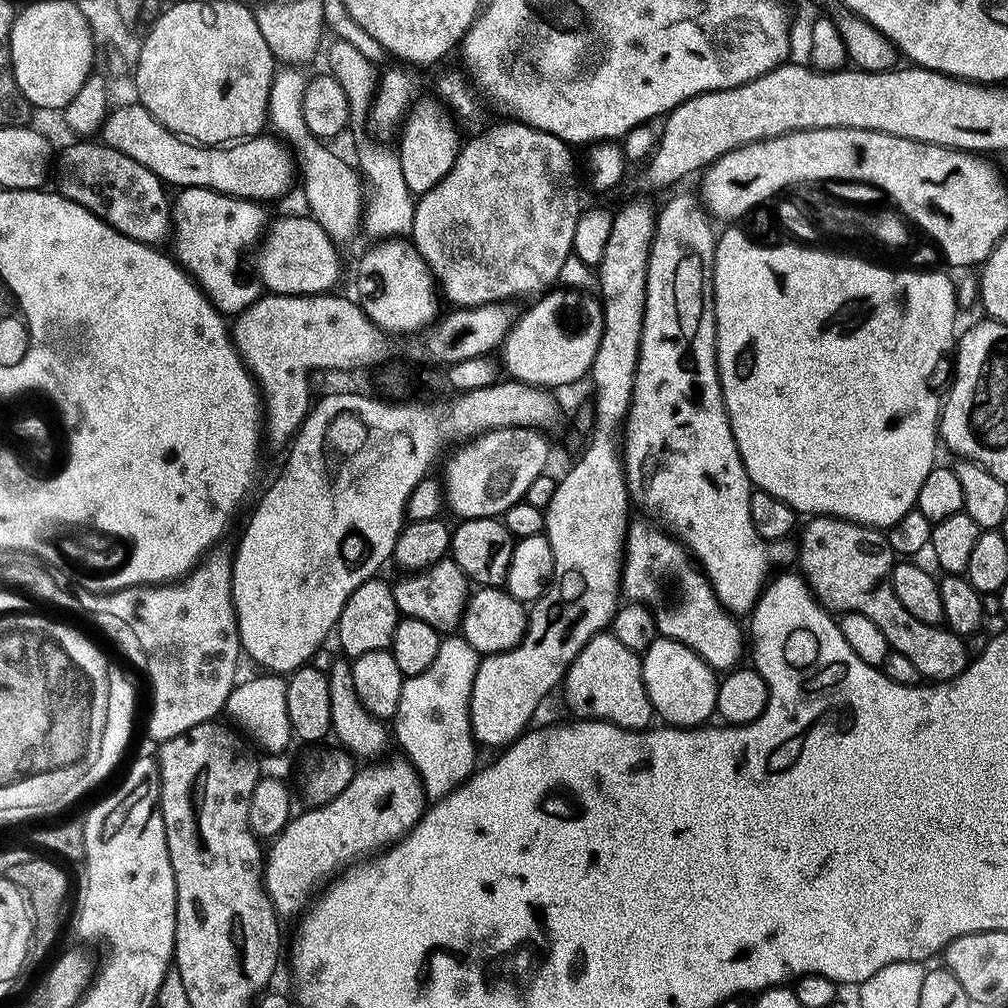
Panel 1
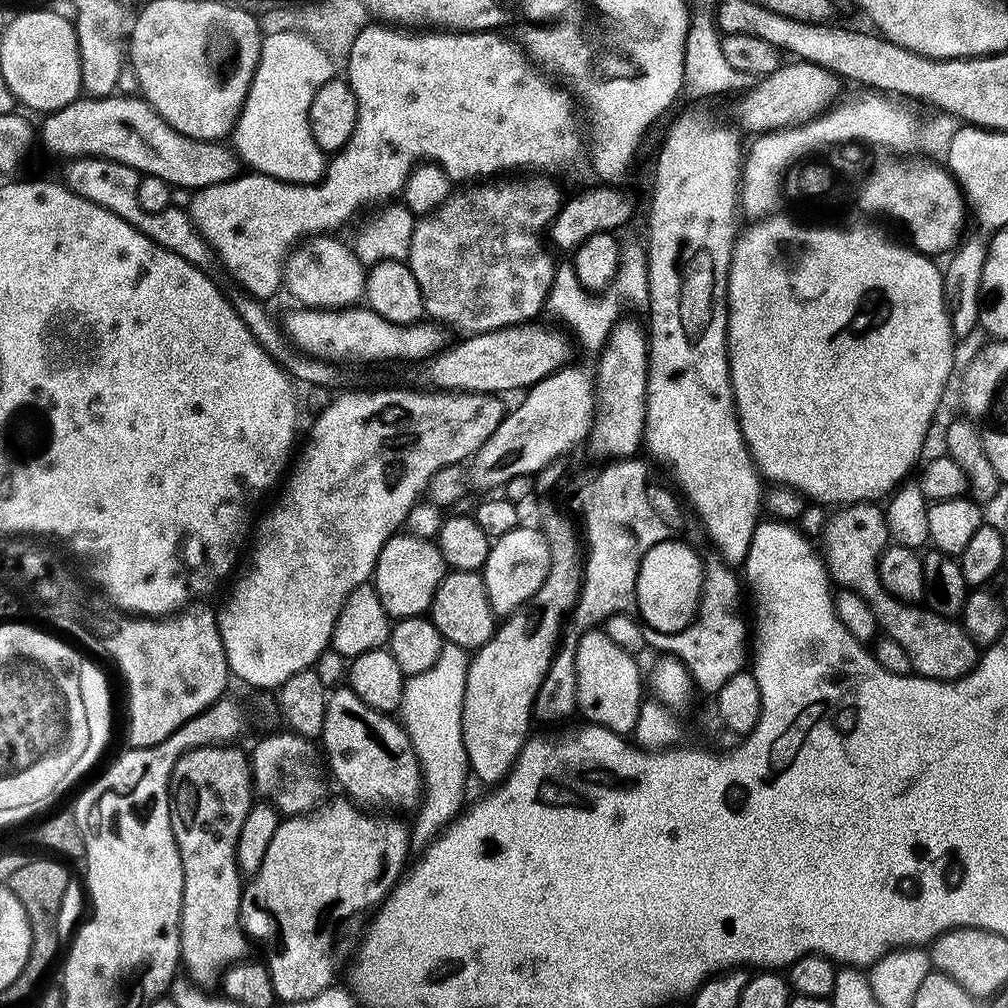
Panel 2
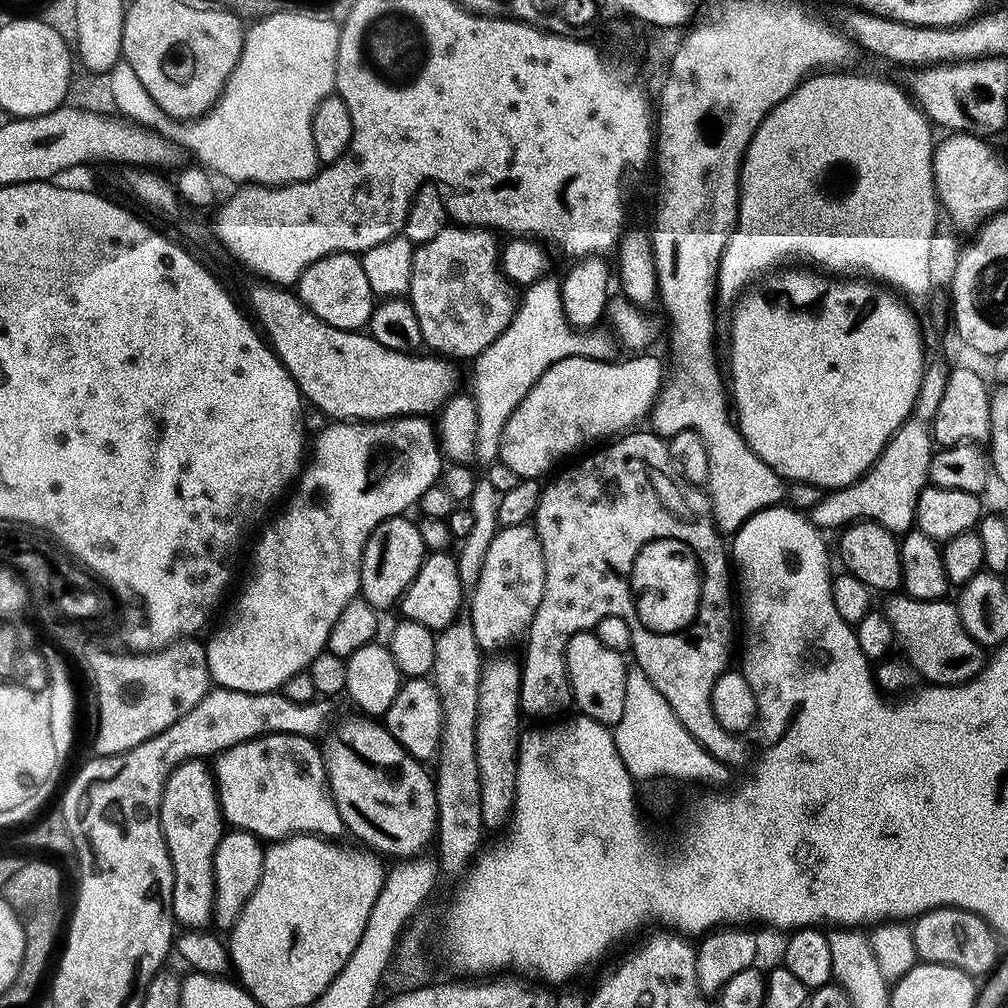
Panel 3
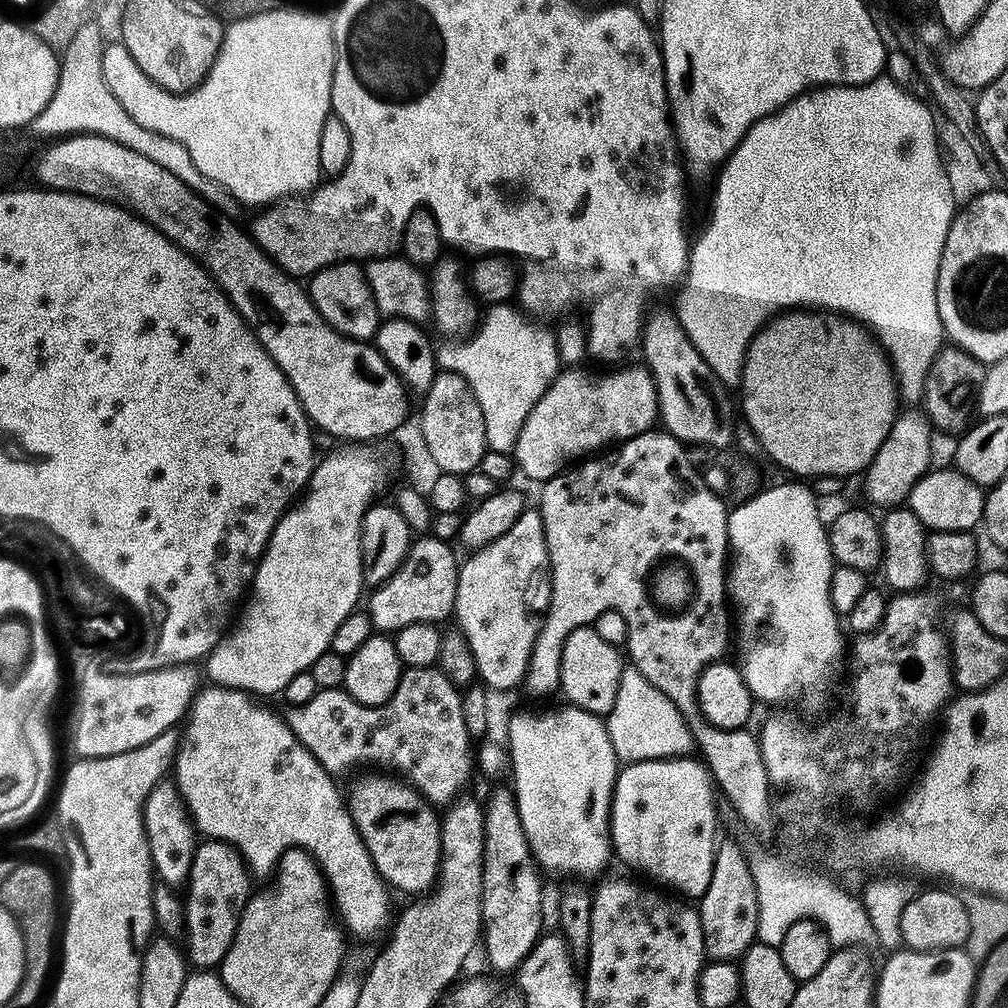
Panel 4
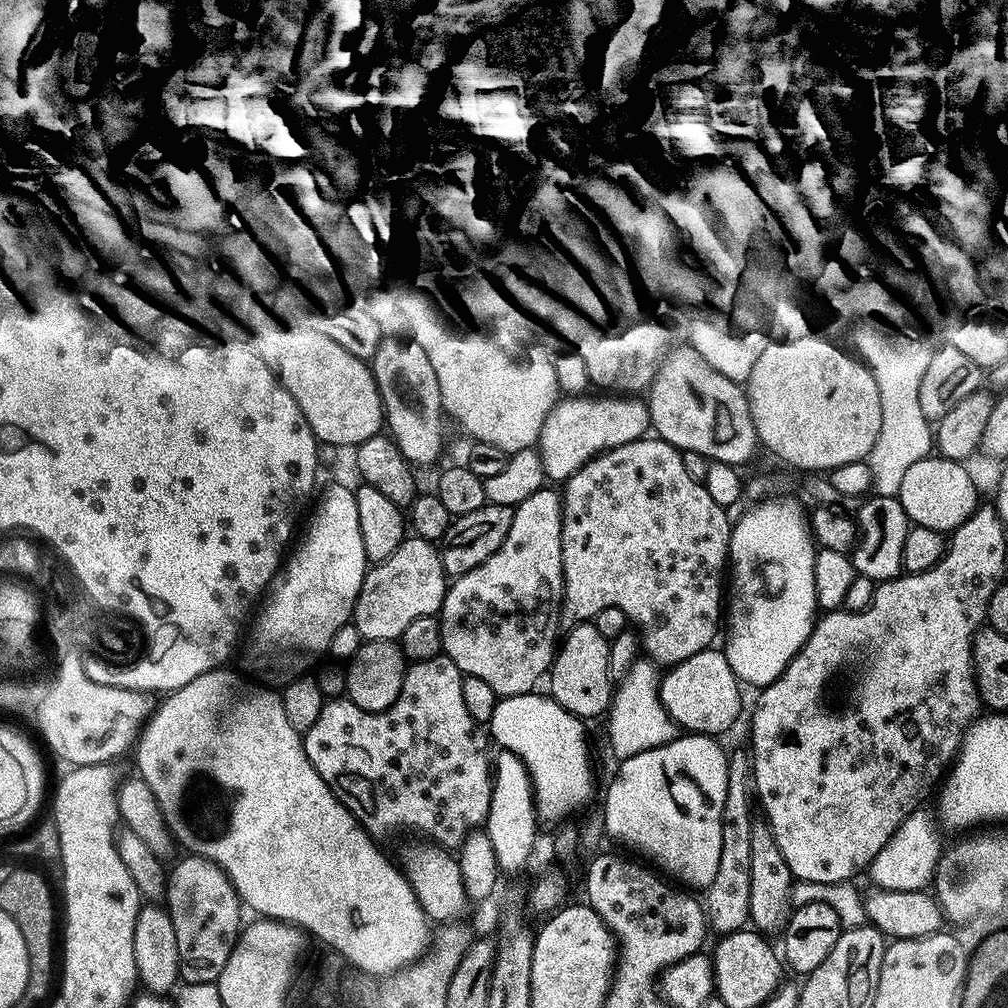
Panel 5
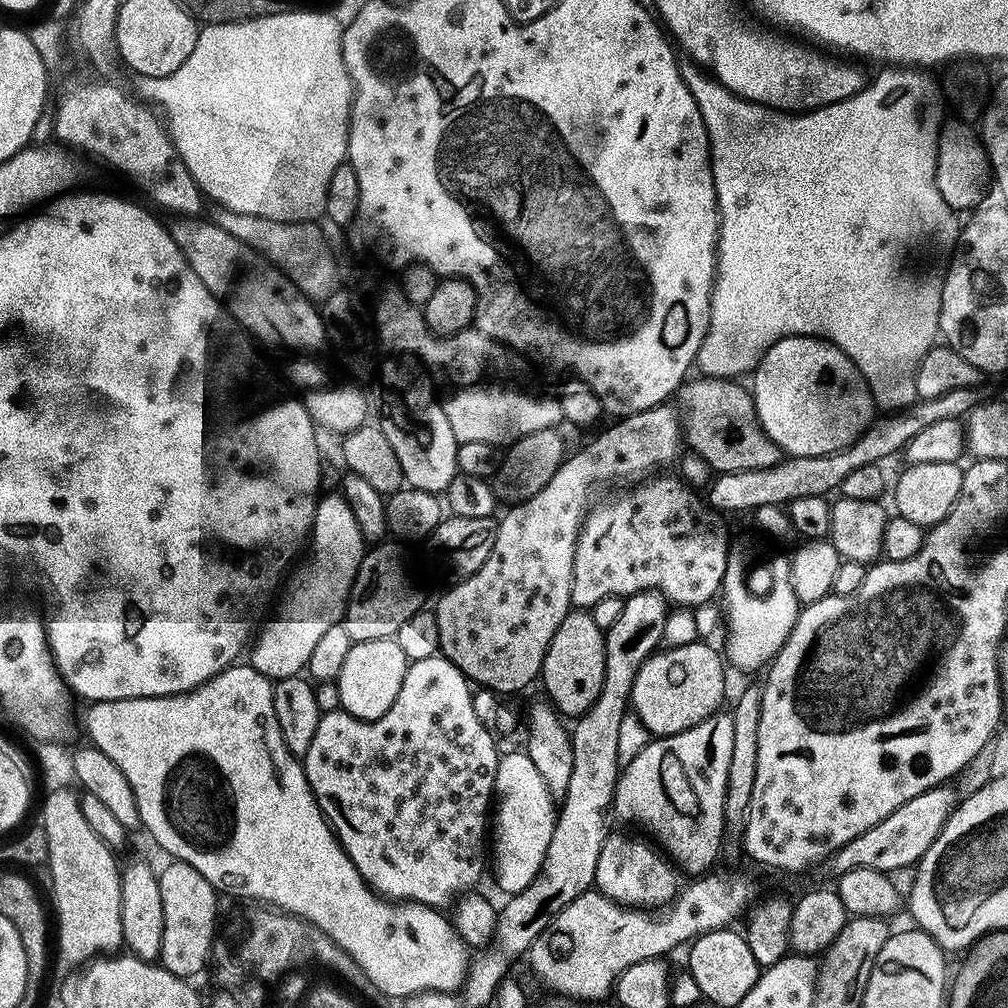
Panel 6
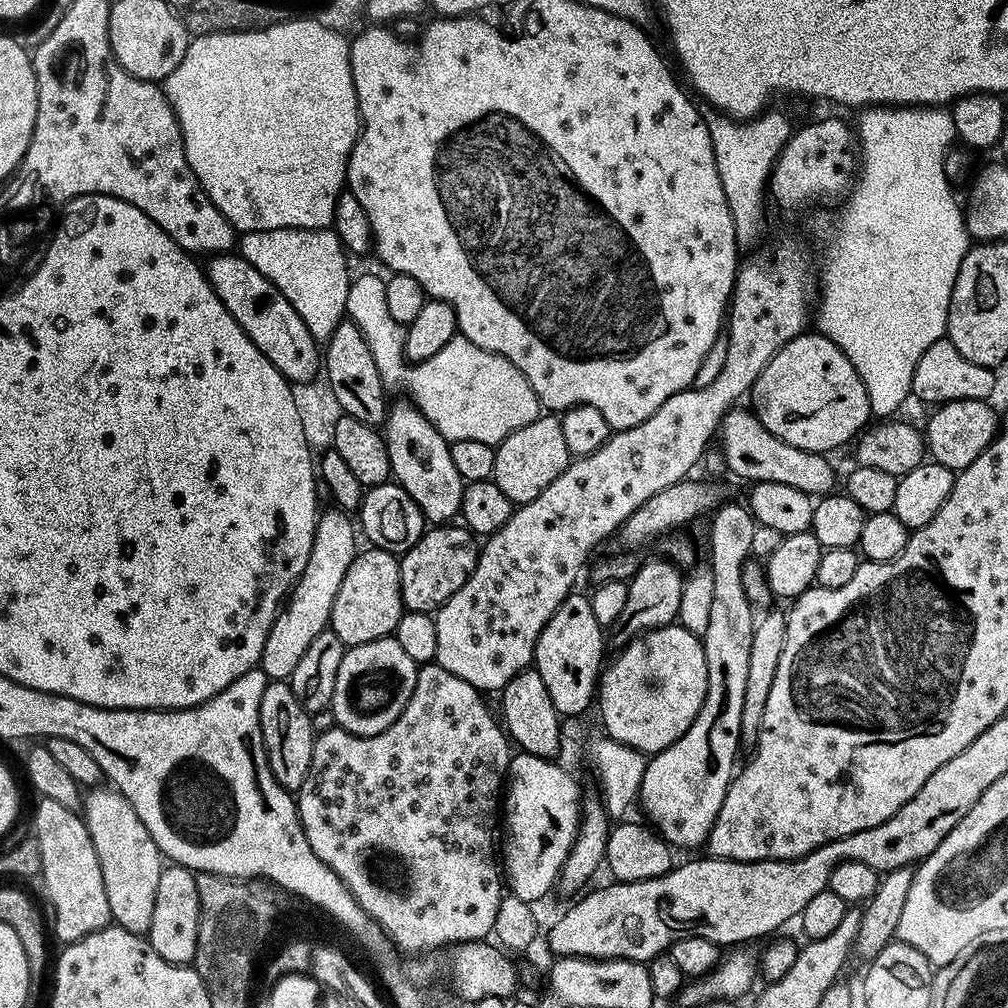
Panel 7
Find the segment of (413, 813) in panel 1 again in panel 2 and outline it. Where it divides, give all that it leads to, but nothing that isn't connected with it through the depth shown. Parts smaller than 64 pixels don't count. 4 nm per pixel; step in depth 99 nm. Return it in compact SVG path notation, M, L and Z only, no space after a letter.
M347 798L339 799L332 801L329 799L327 802L313 808L310 812L281 819L278 830L274 830L274 838L270 838L270 846L266 846L266 858L262 858L262 866L249 879L252 881L249 884L247 881L243 885L240 893L240 926L243 928L244 934L248 937L249 941L256 943L257 940L264 947L264 957L262 957L262 960L269 972L270 982L273 984L275 999L280 1002L285 1000L289 1005L299 1000L309 1000L315 996L320 996L327 988L333 987L334 980L332 980L332 975L339 970L340 963L344 959L346 959L345 961L349 959L350 953L353 951L354 940L352 944L351 932L356 927L358 927L357 929L361 927L360 915L368 911L368 913L371 913L373 909L383 904L384 897L396 887L397 880L400 879L406 865L409 863L410 828L407 823L403 824L400 821L403 819L393 818L388 814L380 814L384 816L371 816L368 813L371 811L365 810L361 805Z

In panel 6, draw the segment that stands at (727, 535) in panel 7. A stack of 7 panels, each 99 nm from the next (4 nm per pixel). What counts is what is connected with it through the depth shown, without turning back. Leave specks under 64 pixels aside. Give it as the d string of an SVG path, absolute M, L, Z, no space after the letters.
M721 710L715 716L707 716L705 720L698 722L690 730L678 733L677 736L649 739L634 760L623 765L620 781L616 784L615 815L617 817L620 815L622 819L645 828L649 832L647 835L670 857L671 863L681 873L689 872L687 875L692 878L711 869L708 867L720 856L720 843L725 843L726 840L724 795L732 747L734 747L732 713Z

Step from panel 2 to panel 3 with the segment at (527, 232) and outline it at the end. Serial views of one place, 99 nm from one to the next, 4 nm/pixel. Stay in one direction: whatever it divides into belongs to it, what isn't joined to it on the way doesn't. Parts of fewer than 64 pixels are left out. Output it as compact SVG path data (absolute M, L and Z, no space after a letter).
M447 224L430 242L419 245L412 254L410 286L406 293L416 321L420 327L419 339L424 339L425 349L448 358L459 360L475 359L494 342L502 330L512 321L518 298L515 287L498 265L499 244L497 235L491 229L479 226Z

